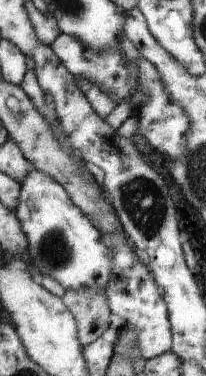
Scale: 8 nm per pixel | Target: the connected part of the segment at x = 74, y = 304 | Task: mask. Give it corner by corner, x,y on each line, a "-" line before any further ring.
88,288
66,290
61,300
74,316
78,340
83,348
107,332
113,317
104,292
100,294
100,292
94,292

